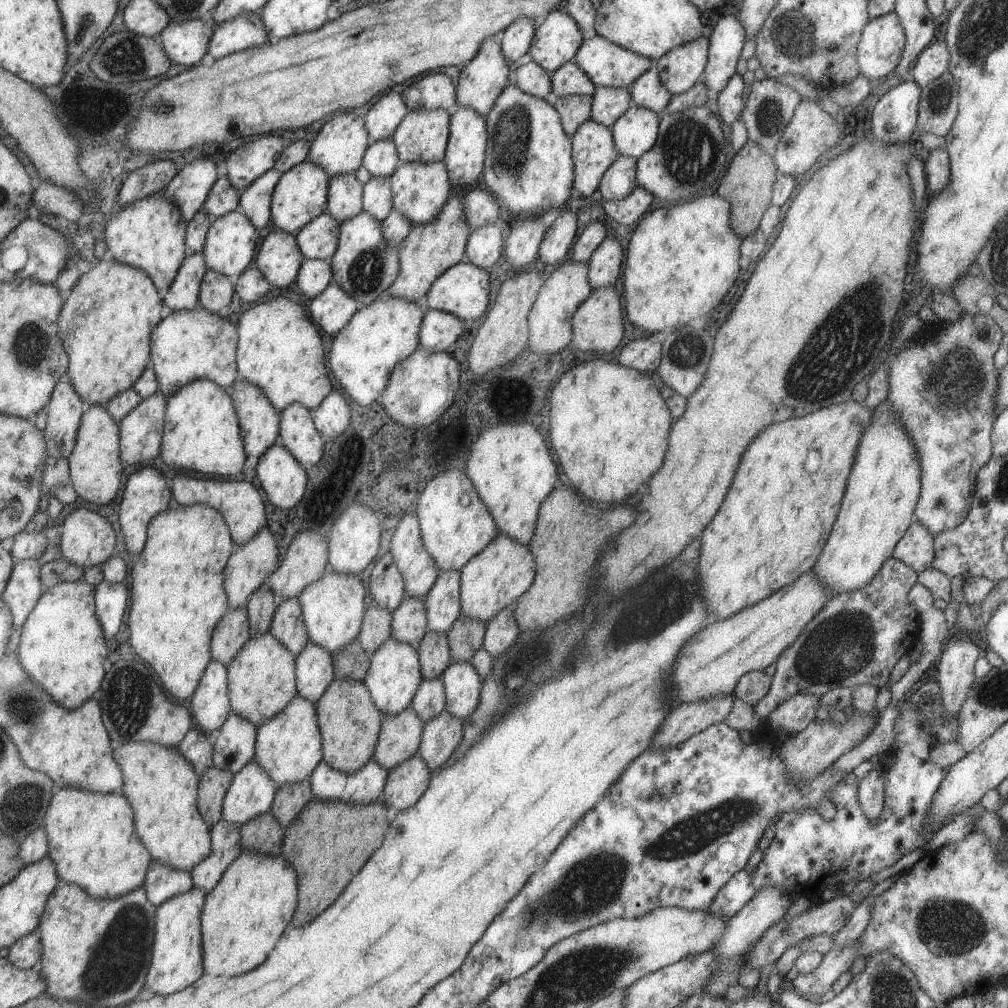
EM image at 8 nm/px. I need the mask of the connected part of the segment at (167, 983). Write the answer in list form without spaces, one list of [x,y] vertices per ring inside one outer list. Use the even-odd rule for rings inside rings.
[[[194,887],[188,892],[172,896],[157,906],[153,955],[145,980],[145,993],[169,995],[196,982],[205,973],[201,915],[206,895],[201,888]]]

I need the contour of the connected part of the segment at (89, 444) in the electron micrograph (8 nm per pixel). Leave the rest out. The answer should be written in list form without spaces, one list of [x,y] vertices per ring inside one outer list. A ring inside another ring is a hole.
[[[103,405],[86,406],[75,440],[75,447],[68,458],[71,481],[77,494],[96,506],[114,500],[122,486],[120,477],[124,462],[119,453],[119,423]]]

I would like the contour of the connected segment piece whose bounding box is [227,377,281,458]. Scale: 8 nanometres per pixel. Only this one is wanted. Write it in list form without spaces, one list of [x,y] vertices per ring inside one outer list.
[[[239,378],[227,389],[232,397],[236,414],[240,421],[240,432],[244,441],[244,448],[248,455],[260,458],[274,443],[279,442],[279,430],[281,413],[274,408],[274,405],[263,394],[255,384],[249,383],[246,379]]]

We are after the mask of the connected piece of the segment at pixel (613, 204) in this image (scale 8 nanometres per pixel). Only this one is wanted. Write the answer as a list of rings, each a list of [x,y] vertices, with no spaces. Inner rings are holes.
[[[640,186],[626,197],[620,200],[605,200],[602,202],[603,208],[612,218],[618,222],[620,228],[630,226],[639,220],[650,210],[650,204],[654,202],[654,195]]]

